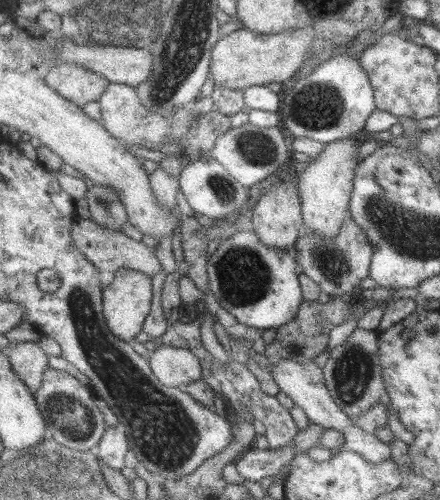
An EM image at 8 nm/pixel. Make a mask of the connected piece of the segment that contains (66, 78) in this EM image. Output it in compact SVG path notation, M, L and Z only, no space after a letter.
M68 62L56 65L49 72L47 81L54 90L81 107L89 102L99 101L111 85L101 74Z

